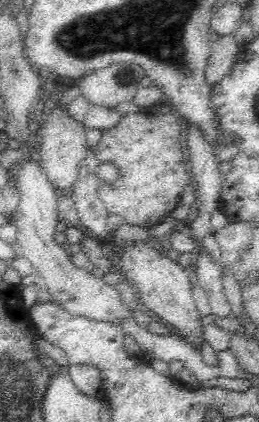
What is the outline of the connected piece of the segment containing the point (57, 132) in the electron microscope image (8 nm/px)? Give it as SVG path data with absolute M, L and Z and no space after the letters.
M58 105L56 111L46 113L45 123L40 130L40 154L41 169L47 177L49 184L59 195L68 195L73 192L74 184L77 183L80 168L87 154L85 126L67 116L67 107Z

